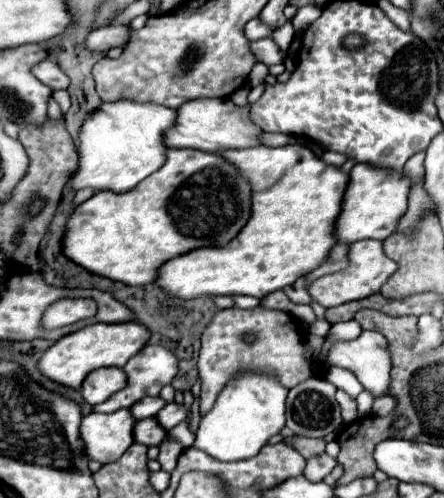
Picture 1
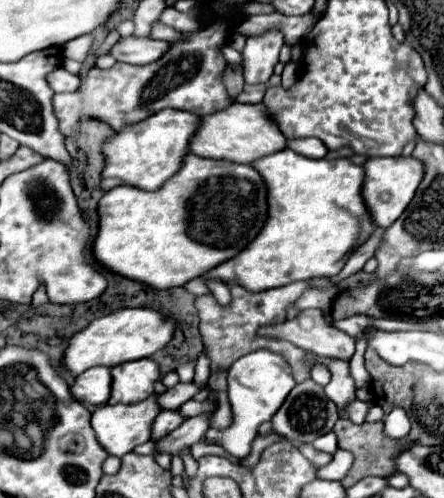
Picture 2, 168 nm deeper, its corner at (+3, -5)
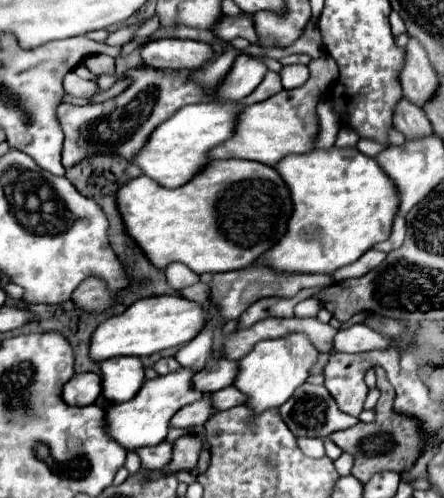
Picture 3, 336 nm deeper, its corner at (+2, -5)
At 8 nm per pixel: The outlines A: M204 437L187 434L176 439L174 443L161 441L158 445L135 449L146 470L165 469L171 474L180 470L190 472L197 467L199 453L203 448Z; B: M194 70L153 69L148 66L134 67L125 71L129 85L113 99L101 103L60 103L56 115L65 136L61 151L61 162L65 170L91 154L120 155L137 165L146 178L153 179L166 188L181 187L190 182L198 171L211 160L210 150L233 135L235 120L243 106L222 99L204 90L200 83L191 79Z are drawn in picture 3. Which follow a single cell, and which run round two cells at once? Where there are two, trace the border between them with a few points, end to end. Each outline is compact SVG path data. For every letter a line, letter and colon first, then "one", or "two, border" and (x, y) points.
A: two, border (173, 443), (172, 455), (165, 468)
B: two, border (229, 101), (188, 103), (180, 106), (150, 133), (144, 144), (132, 156), (131, 161)

